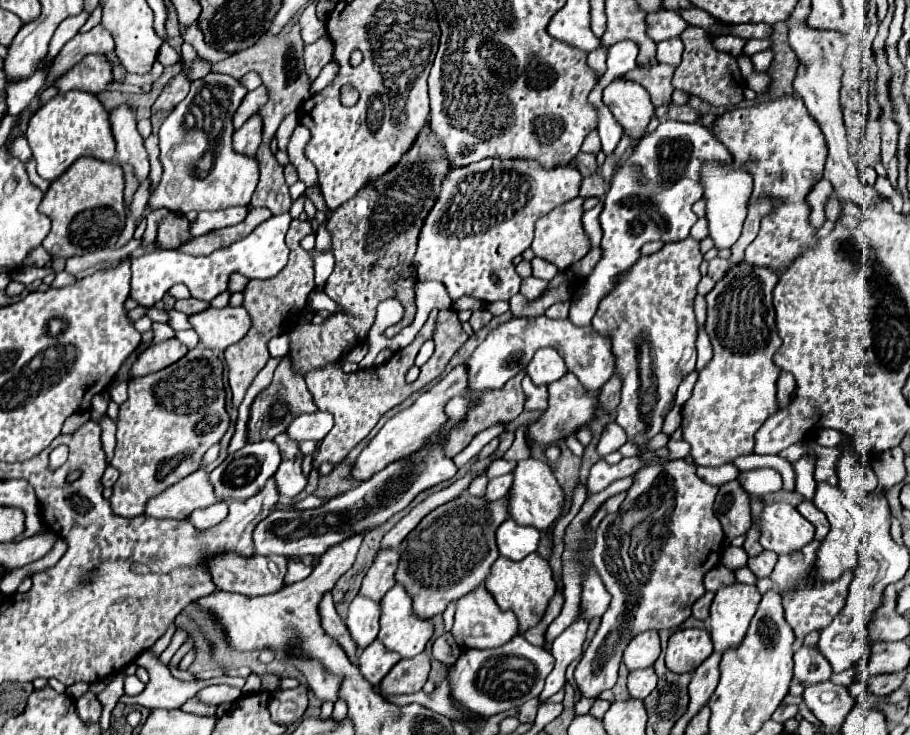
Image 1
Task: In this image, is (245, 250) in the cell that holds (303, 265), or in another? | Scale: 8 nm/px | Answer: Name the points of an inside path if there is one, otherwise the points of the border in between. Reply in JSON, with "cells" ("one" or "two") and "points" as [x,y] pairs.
{"cells":"two","points":[[250,280],[266,280],[269,278],[274,278],[287,265],[290,250],[289,247],[286,245],[285,238],[292,221]]}

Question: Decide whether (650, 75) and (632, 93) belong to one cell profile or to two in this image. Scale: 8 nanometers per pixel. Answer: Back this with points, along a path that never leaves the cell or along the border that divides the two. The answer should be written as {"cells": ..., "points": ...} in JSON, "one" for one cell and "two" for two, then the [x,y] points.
{"cells":"two","points":[[619,76],[620,79],[641,84],[649,92],[654,108]]}

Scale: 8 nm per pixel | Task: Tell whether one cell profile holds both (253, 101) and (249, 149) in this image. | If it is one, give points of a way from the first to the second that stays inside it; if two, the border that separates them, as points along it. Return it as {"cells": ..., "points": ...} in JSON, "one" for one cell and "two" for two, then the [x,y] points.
{"cells":"two","points":[[234,131],[239,131],[245,125],[245,122],[247,122],[247,120],[249,120],[251,116],[254,116],[257,113]]}

